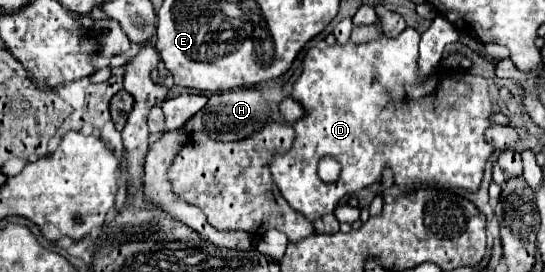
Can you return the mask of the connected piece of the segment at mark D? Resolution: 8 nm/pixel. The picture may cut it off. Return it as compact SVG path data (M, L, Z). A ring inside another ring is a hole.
M405 28L395 40L381 36L369 44L359 46L351 42L347 42L345 46L329 46L327 42L319 42L307 52L303 60L303 74L293 86L293 98L303 104L307 116L293 124L297 134L293 148L283 156L275 156L271 162L271 174L291 208L301 212L309 220L331 214L345 194L359 192L379 182L385 164L391 164L391 168L395 170L395 182L401 188L429 184L457 186L471 192L479 188L483 166L493 152L493 146L487 144L483 136L491 126L489 116L493 114L489 84L483 76L477 76L473 72L447 72L447 76L437 72L429 80L419 82L417 50L417 30ZM323 156L333 156L343 166L339 180L333 184L325 184L317 178L317 164Z

